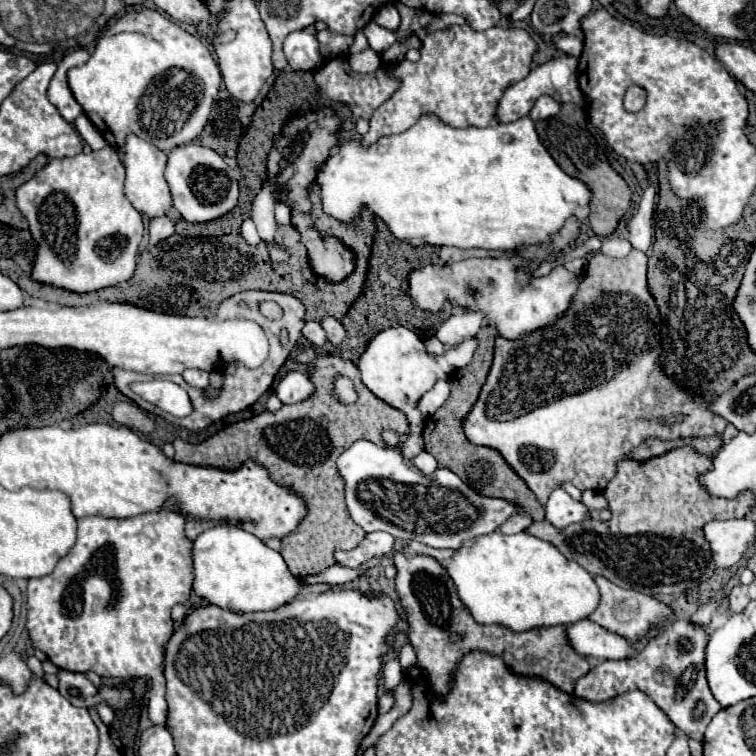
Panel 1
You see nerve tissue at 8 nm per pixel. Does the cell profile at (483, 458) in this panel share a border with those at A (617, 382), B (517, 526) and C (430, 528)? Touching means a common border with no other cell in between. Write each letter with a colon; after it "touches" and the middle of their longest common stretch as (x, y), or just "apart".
A: touches (490, 446)
B: touches (527, 514)
C: touches (478, 492)

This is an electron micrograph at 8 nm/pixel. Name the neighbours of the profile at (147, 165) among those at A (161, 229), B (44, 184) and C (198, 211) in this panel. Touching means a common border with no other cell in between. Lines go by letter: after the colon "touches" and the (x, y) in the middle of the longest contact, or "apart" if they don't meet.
A: touches (160, 215)
B: touches (123, 187)
C: touches (167, 182)

